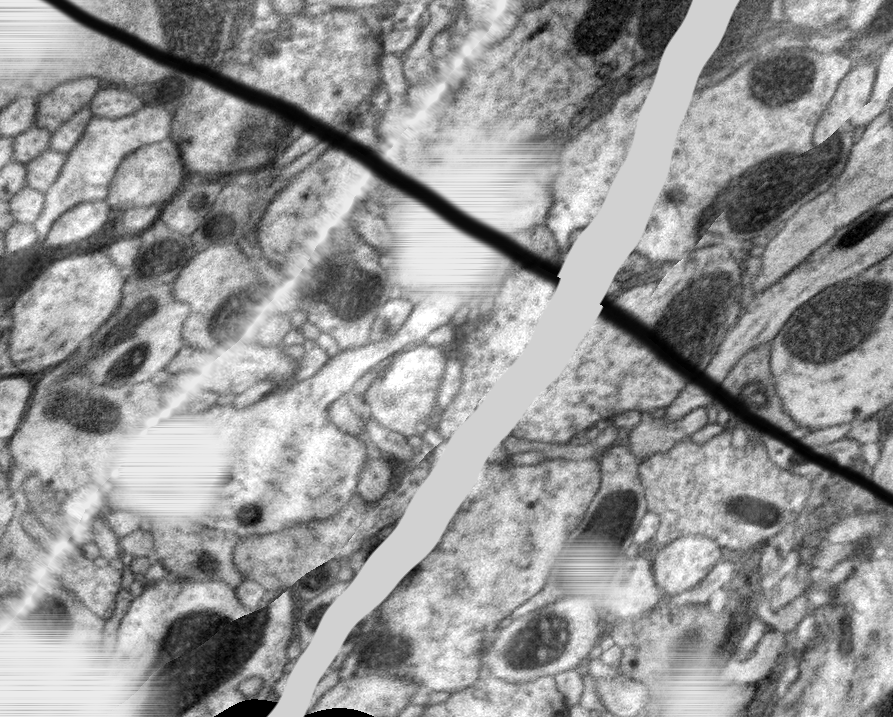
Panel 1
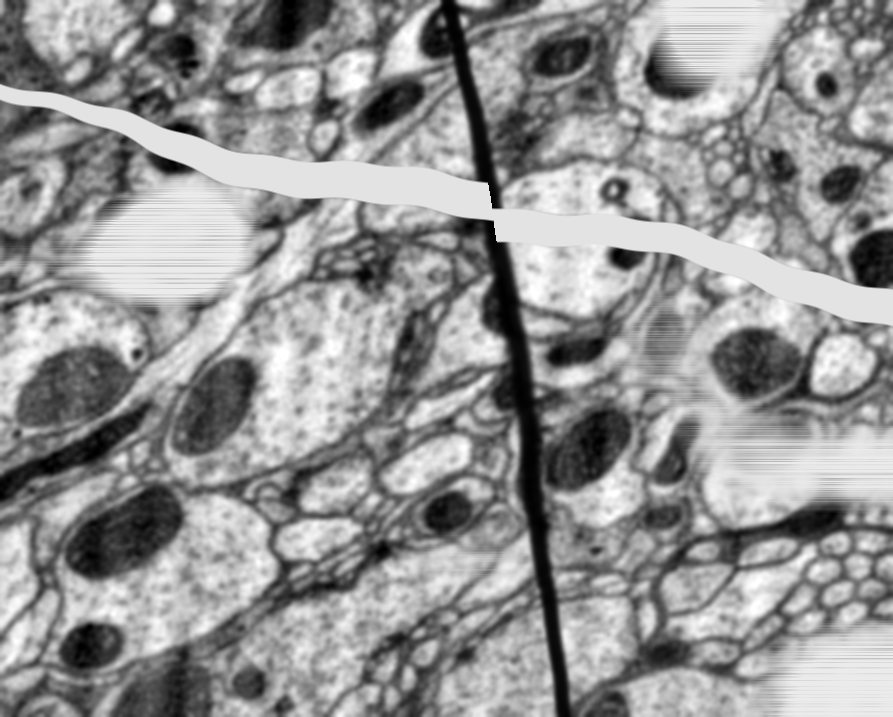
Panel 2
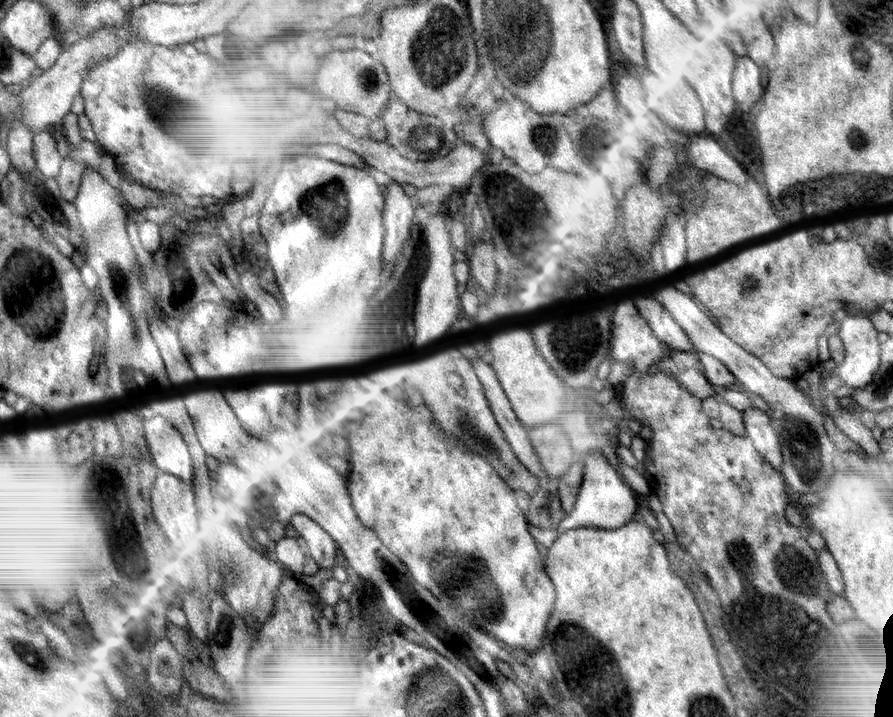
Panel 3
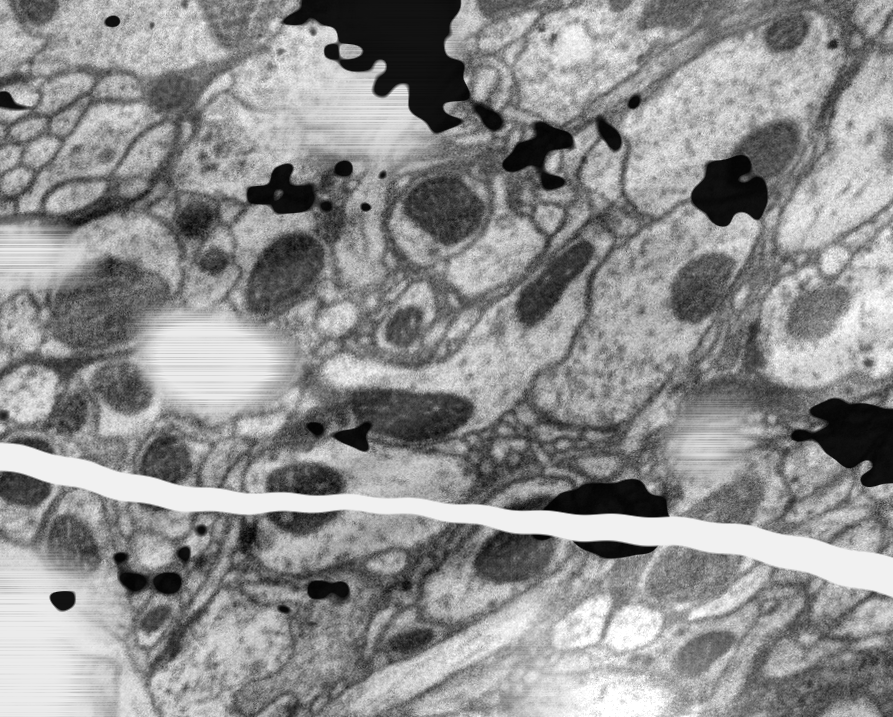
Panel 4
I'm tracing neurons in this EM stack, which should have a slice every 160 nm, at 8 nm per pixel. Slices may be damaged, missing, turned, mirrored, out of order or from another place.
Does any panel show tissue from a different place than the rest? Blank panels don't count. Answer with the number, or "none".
none

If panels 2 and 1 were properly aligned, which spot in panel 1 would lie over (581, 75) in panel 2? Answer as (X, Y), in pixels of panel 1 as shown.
(334, 591)

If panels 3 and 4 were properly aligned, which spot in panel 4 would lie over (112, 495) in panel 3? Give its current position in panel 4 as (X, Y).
(635, 686)

